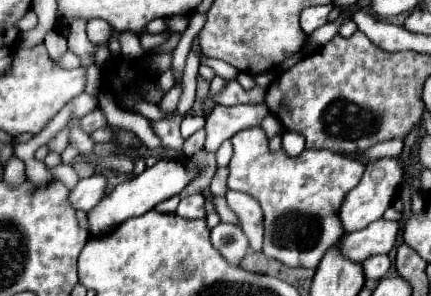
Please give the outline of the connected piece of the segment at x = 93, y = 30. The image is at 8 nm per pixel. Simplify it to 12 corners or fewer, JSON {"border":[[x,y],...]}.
{"border":[[88,21],[88,39],[106,45],[112,27],[106,21]]}

